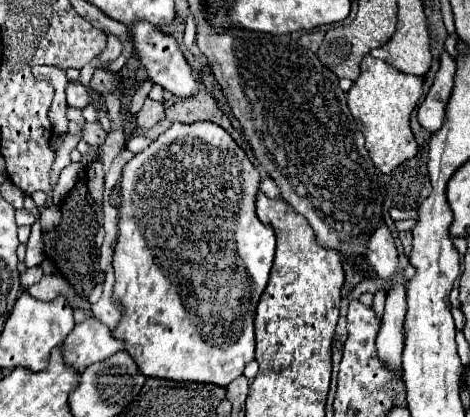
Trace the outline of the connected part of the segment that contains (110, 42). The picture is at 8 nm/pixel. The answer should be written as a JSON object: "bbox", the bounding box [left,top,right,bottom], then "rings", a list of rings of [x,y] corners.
{"bbox":[80,33,122,87],"rings":[[[108,33],[108,35],[106,35],[105,50],[95,59],[90,61],[82,71],[80,71],[82,85],[86,85],[86,87],[88,87],[88,83],[90,83],[92,75],[94,75],[94,71],[96,71],[96,69],[103,68],[108,63],[118,59],[118,57],[120,57],[120,53],[122,53],[122,43],[120,43],[120,39],[116,39],[116,37],[112,37],[112,35]]]}

